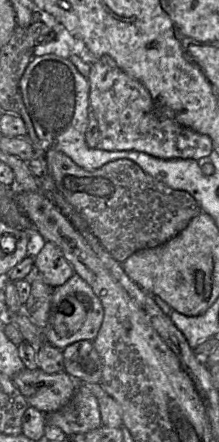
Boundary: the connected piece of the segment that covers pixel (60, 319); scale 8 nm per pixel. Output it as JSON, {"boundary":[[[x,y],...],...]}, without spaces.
{"boundary":[[[73,273],[64,284],[52,289],[49,324],[43,329],[45,341],[60,350],[81,340],[93,341],[103,317],[100,299],[77,273]]]}

